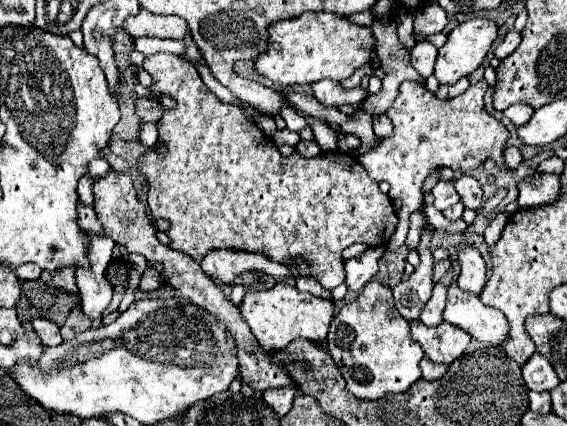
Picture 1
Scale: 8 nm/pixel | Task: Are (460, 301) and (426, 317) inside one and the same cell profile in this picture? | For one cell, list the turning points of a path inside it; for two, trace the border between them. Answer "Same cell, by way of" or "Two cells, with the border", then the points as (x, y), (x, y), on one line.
Two cells, with the border (444, 321), (442, 315), (446, 306), (448, 286)

